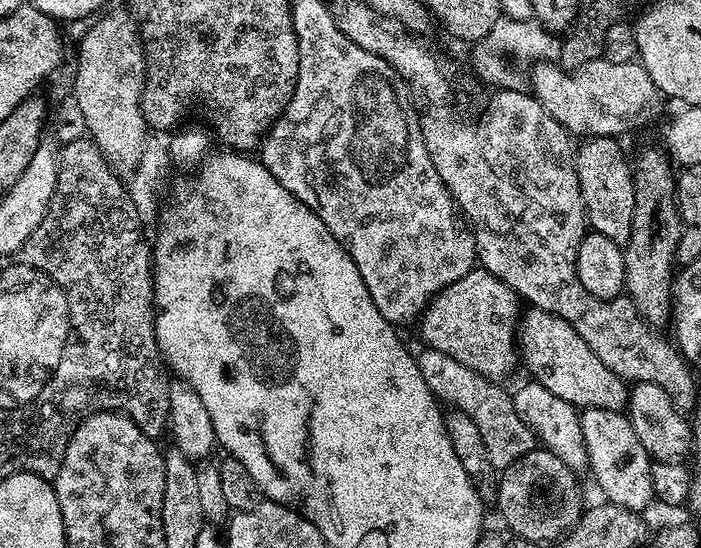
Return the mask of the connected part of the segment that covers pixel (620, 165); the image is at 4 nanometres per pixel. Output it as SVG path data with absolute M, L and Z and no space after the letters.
M589 136L584 145L575 149L576 173L584 203L584 215L589 229L606 234L618 245L625 245L634 226L634 172L620 149L621 141L614 136Z

